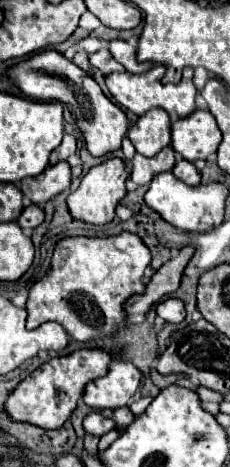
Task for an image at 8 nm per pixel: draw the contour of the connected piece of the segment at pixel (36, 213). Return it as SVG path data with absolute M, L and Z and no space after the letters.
M28 205L22 215L18 217L18 225L24 229L24 231L32 231L36 229L40 223L44 221L44 209L40 205Z

